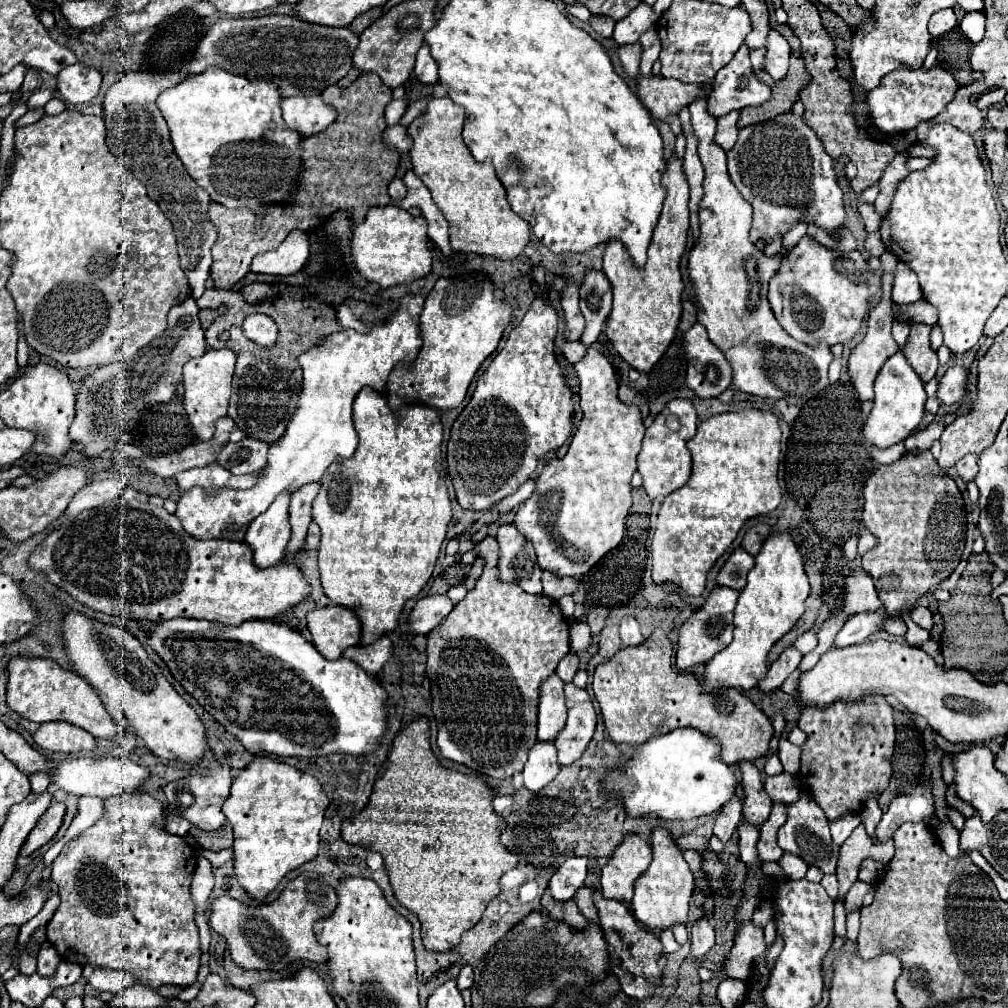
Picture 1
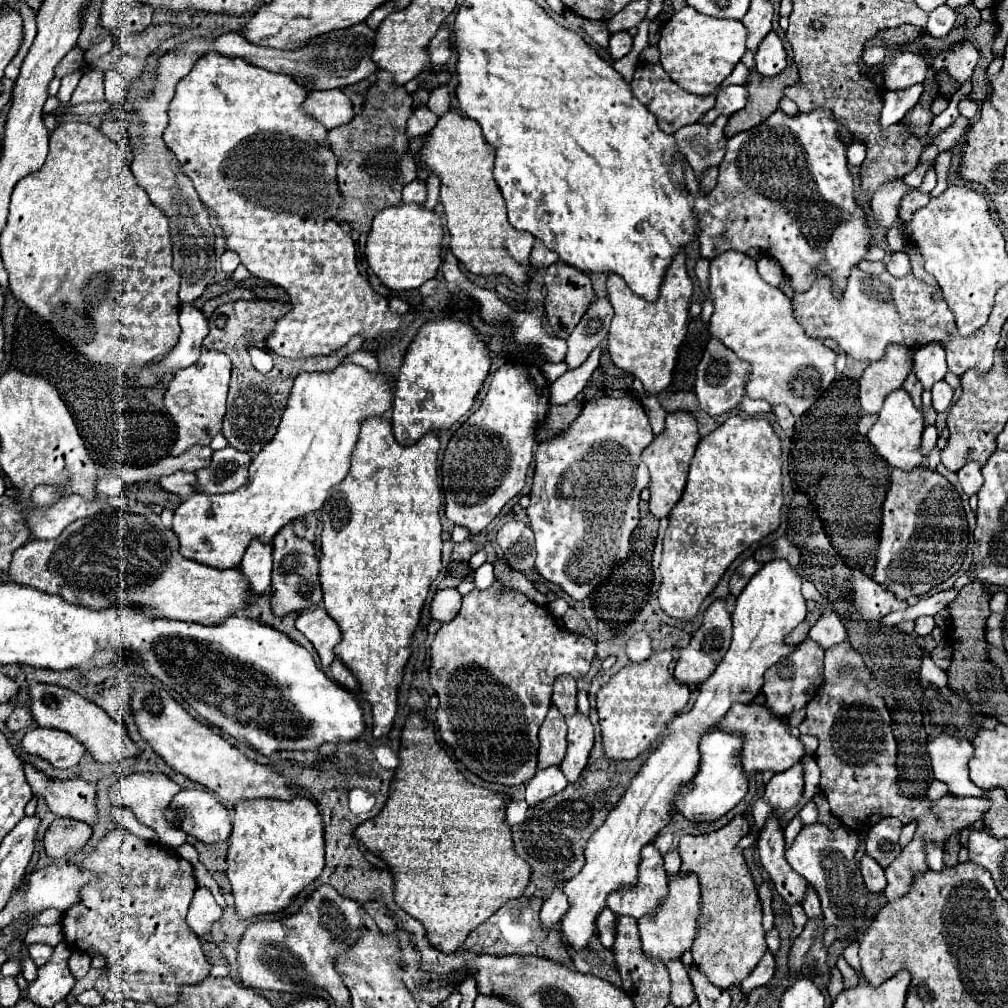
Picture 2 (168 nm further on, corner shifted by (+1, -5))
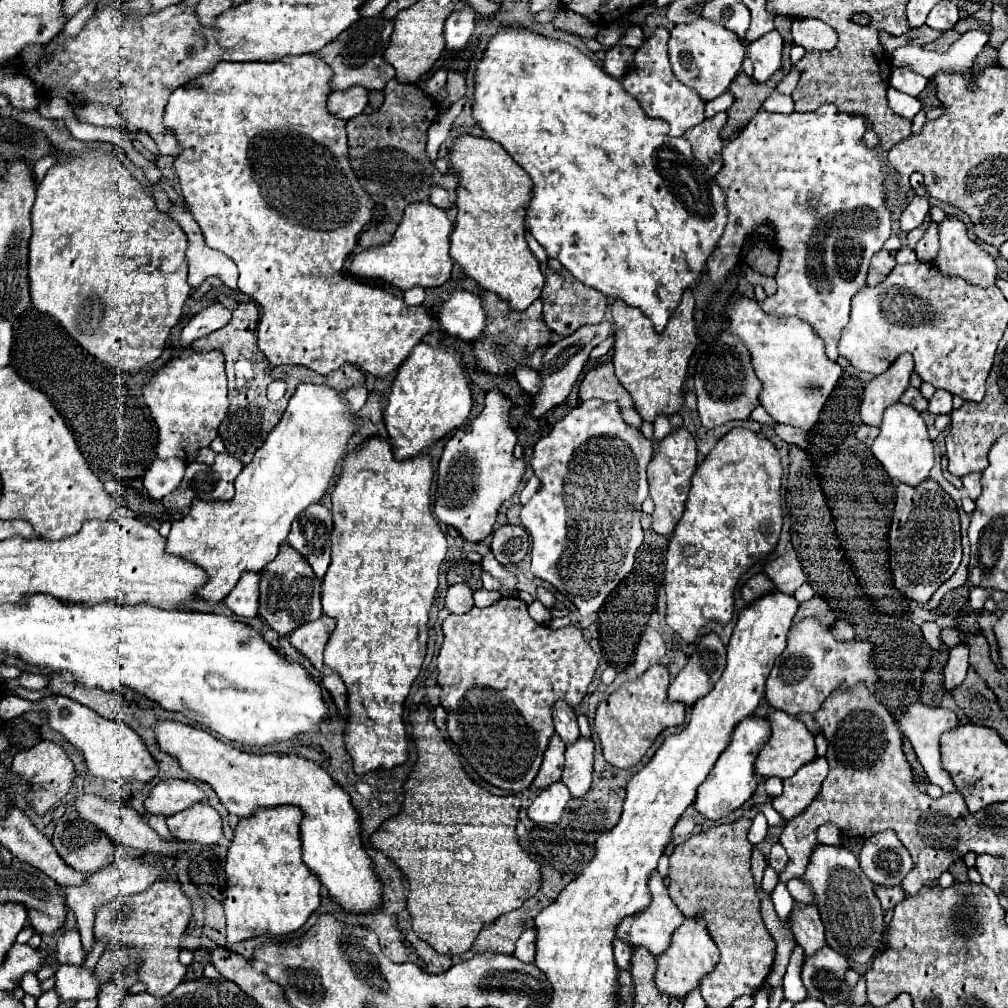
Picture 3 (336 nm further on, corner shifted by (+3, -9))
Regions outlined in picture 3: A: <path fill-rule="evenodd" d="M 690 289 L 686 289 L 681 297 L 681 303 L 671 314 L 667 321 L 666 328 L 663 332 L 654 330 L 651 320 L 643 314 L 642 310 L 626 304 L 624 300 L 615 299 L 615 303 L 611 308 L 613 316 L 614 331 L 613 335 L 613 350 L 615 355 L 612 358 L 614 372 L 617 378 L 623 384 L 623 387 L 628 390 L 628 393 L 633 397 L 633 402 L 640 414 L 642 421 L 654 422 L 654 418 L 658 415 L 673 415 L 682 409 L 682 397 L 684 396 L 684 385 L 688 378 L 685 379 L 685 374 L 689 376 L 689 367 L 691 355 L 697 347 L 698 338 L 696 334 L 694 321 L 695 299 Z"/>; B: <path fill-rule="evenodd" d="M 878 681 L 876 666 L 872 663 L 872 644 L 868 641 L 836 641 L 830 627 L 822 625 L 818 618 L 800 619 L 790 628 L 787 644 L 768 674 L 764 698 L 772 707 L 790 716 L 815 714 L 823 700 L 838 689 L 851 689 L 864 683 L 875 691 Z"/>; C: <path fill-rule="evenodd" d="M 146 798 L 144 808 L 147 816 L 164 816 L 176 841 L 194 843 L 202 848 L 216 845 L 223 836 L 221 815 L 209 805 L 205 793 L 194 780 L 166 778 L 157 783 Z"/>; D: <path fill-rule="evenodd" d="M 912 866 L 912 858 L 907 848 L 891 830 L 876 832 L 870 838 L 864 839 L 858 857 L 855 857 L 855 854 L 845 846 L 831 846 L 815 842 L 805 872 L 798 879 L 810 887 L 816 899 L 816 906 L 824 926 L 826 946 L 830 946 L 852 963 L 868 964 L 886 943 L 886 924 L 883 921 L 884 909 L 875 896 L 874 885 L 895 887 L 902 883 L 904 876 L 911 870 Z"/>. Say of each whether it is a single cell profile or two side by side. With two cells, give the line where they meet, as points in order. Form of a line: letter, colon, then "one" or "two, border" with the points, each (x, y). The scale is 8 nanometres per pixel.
A: one
B: one
C: two, border (206, 799), (192, 803), (186, 808), (171, 814), (166, 819)
D: two, border (858, 857), (860, 869), (873, 885)

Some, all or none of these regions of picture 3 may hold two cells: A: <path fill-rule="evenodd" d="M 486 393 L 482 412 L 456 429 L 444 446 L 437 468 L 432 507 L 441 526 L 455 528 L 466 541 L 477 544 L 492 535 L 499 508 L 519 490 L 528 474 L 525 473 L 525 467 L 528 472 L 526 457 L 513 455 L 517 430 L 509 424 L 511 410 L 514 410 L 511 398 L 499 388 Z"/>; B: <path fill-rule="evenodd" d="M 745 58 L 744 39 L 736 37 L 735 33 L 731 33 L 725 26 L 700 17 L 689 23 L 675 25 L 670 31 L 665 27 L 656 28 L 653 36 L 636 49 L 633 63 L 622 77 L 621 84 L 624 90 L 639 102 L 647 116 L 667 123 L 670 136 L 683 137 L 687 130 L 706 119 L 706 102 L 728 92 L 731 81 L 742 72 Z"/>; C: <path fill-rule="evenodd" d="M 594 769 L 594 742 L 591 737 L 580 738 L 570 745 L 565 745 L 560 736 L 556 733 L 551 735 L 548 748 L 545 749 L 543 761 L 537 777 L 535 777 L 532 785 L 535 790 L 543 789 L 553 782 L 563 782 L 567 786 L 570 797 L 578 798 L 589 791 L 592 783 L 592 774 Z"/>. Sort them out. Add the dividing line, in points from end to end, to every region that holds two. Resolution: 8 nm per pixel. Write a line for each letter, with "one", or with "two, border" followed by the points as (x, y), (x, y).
A: one
B: two, border (670, 31), (667, 41), (667, 59), (671, 72), (676, 79), (690, 87), (705, 102)
C: two, border (566, 745), (563, 763), (560, 780)

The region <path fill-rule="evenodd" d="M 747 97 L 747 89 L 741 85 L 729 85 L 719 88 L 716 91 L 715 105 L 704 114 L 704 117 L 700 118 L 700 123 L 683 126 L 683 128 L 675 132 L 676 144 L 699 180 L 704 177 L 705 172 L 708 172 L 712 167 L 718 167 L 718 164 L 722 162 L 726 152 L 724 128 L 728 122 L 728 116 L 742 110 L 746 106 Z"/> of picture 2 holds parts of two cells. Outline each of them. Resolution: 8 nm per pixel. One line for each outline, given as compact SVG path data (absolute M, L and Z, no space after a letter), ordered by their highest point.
M729 85L716 91L715 105L700 118L701 124L713 123L721 115L731 116L742 110L747 103L747 89L744 86Z
M718 116L713 123L691 124L675 132L675 140L681 153L700 180L712 167L718 167L726 152L724 128L728 117Z

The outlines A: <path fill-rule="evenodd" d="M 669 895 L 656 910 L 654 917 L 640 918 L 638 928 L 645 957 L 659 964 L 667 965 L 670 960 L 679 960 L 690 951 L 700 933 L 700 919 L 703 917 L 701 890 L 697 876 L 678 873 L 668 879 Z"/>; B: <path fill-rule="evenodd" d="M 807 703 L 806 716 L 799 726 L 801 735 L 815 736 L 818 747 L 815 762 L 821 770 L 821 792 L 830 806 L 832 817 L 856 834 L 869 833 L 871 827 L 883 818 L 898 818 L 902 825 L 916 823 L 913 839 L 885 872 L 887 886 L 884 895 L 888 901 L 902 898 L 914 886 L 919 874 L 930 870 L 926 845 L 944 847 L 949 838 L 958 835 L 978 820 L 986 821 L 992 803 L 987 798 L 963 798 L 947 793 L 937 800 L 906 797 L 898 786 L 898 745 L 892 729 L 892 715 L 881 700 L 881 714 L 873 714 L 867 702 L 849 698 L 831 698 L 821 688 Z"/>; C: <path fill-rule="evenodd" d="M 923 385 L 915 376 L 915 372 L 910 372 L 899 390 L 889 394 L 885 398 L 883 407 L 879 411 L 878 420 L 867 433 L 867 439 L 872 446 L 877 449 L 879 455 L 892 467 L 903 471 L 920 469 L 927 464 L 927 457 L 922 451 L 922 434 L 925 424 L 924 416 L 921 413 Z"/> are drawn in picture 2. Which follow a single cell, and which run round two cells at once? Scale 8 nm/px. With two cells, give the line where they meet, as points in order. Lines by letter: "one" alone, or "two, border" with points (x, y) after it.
A: one
B: one
C: two, border (902, 387), (910, 399), (920, 410)

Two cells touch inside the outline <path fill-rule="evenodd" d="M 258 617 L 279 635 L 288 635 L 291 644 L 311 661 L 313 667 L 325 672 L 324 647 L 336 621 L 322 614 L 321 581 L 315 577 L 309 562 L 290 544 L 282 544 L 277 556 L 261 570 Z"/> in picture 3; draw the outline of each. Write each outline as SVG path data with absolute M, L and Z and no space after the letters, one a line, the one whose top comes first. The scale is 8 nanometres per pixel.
M282 544L277 556L261 570L258 617L279 635L290 635L299 626L318 620L322 615L321 581L315 577L309 562L290 544Z
M325 614L318 620L307 622L290 632L288 638L291 644L311 661L313 667L320 672L325 672L324 647L329 635L335 628L336 621Z

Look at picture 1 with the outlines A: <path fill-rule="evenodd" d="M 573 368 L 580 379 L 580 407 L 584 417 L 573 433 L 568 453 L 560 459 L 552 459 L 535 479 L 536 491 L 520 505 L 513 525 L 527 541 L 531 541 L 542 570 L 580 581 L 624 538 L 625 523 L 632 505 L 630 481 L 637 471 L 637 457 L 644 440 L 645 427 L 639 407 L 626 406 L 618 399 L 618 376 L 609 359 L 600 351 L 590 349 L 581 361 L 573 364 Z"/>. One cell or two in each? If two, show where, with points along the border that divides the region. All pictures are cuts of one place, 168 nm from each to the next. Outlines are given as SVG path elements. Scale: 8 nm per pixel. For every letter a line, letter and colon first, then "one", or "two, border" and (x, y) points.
A: one

